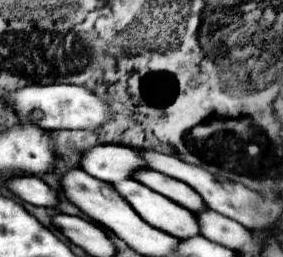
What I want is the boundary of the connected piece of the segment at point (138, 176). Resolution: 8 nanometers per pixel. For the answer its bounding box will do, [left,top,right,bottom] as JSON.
[132,170,206,212]

